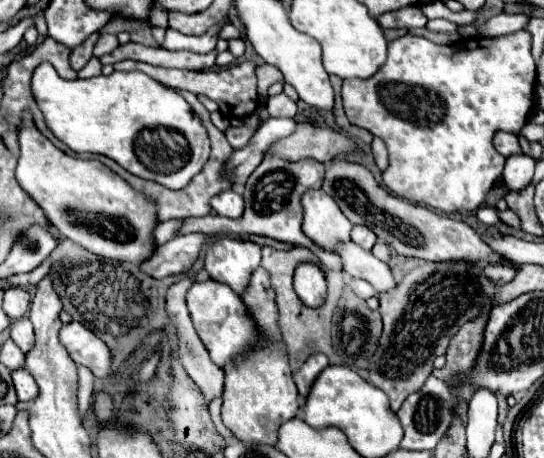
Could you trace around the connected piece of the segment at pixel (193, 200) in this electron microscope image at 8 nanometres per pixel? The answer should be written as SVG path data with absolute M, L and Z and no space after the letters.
M206 119L204 123L206 123L206 127L208 127L208 135L210 135L210 141L212 141L212 145L214 145L214 153L210 155L210 159L208 159L206 167L202 169L202 173L198 173L198 175L196 175L184 189L180 189L180 191L170 191L170 189L164 189L162 185L154 185L154 181L144 181L144 179L140 179L140 177L132 177L126 169L122 169L116 161L112 161L112 159L108 159L108 157L102 157L102 155L94 155L94 157L100 159L104 165L112 167L112 171L118 173L126 183L130 183L132 189L136 189L138 193L144 193L146 197L154 199L154 203L156 203L156 219L158 219L160 223L162 223L162 221L168 221L168 219L204 217L204 215L210 213L210 197L214 197L216 193L220 193L220 191L224 191L224 189L228 189L228 187L232 187L232 185L228 185L228 181L224 181L224 171L222 171L224 157L228 157L228 153L232 153L232 147L228 145L224 133L220 133L220 131L210 123L210 119Z

